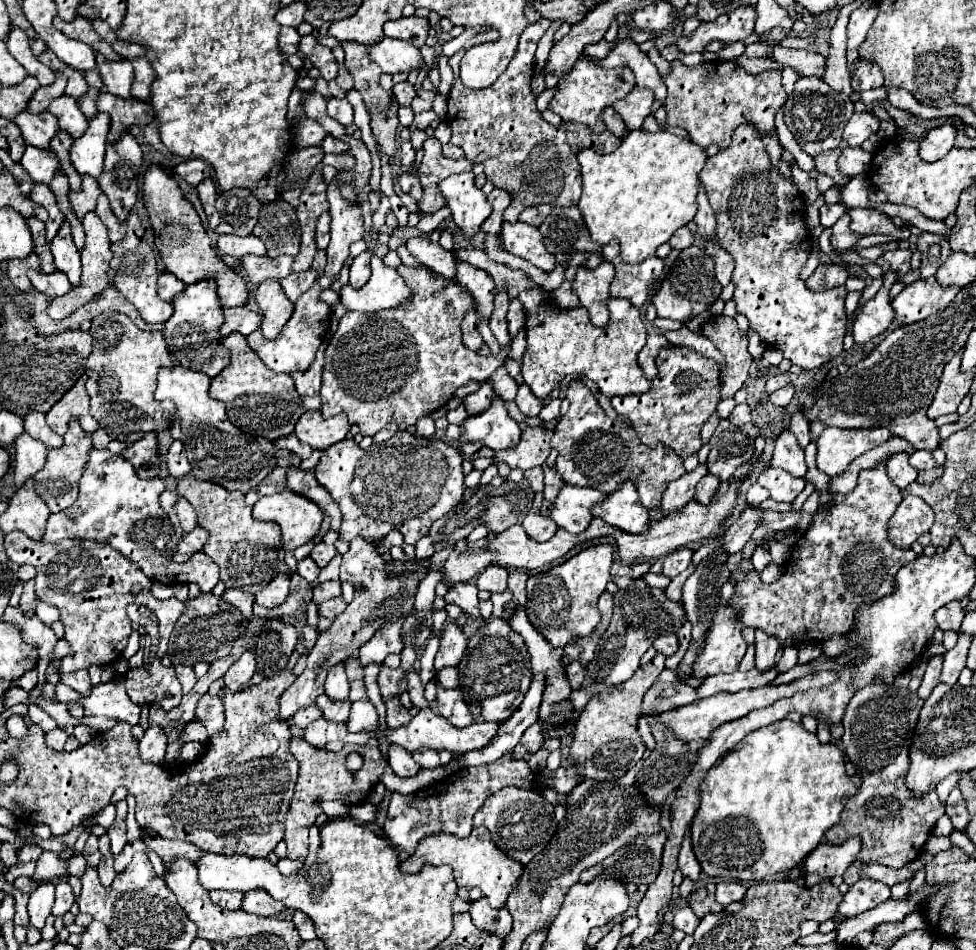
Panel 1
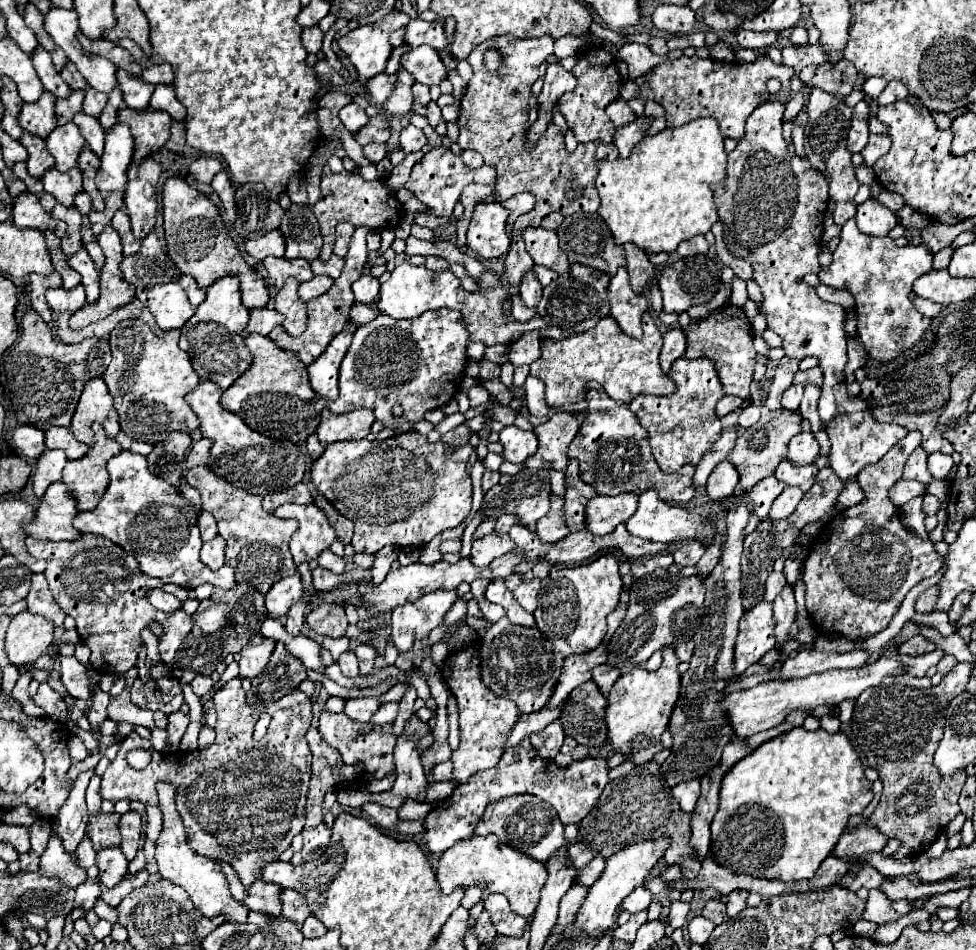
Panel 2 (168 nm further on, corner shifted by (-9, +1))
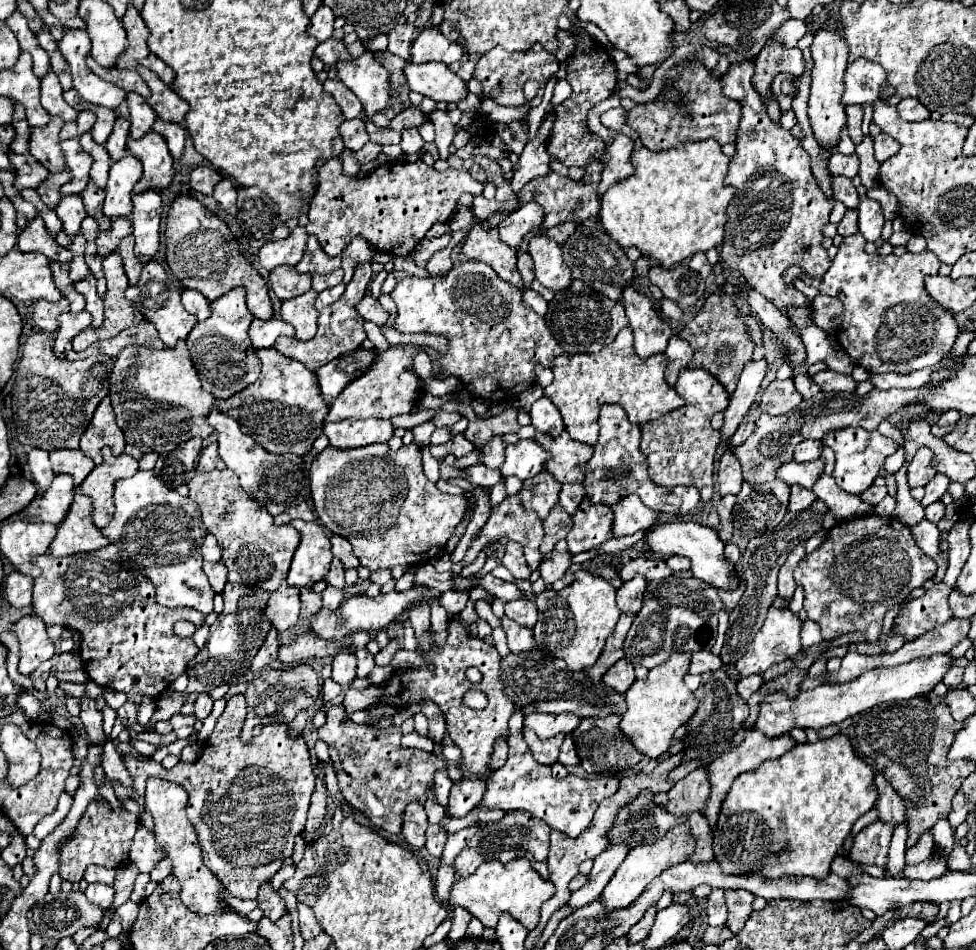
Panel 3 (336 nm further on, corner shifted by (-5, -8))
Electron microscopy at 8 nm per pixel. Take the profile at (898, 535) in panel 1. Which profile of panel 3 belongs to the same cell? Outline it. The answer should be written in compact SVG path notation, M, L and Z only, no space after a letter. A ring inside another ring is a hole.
M935 501L931 503L927 509L925 509L925 517L931 521L931 523L939 523L945 515L945 505L941 501Z

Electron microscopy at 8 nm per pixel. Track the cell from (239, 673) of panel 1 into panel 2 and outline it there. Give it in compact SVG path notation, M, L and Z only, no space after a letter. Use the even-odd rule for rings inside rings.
M263 638L261 644L249 644L245 646L245 656L243 656L243 678L255 678L257 674L263 672L267 666L273 650L275 650L275 640Z

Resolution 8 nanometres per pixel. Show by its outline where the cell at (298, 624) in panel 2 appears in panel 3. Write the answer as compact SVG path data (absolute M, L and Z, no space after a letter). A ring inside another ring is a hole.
M300 589L300 600L302 616L311 617L321 609L321 595L313 589Z

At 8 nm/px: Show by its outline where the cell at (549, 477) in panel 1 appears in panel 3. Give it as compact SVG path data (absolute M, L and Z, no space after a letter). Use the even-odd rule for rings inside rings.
M587 499L579 505L579 511L573 515L573 529L567 535L567 545L571 553L581 553L581 551L591 551L593 547L605 543L611 539L611 523L613 523L613 513L609 505L593 505Z

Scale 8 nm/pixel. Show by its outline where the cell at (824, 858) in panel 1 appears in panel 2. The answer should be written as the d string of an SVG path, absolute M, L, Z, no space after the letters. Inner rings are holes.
M861 824L861 826L855 826L851 830L847 828L841 834L833 854L837 858L859 858L867 852L881 852L883 846L887 844L887 840L889 838L885 834L881 834L875 826Z

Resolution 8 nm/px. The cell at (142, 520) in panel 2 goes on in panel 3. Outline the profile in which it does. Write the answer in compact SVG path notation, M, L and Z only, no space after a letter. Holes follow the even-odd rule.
M137 471L115 483L115 513L101 533L119 547L123 561L145 575L155 585L155 601L165 607L195 607L201 613L213 611L211 585L201 571L199 547L207 535L199 507L193 499L181 497L175 489L155 479L153 471Z

